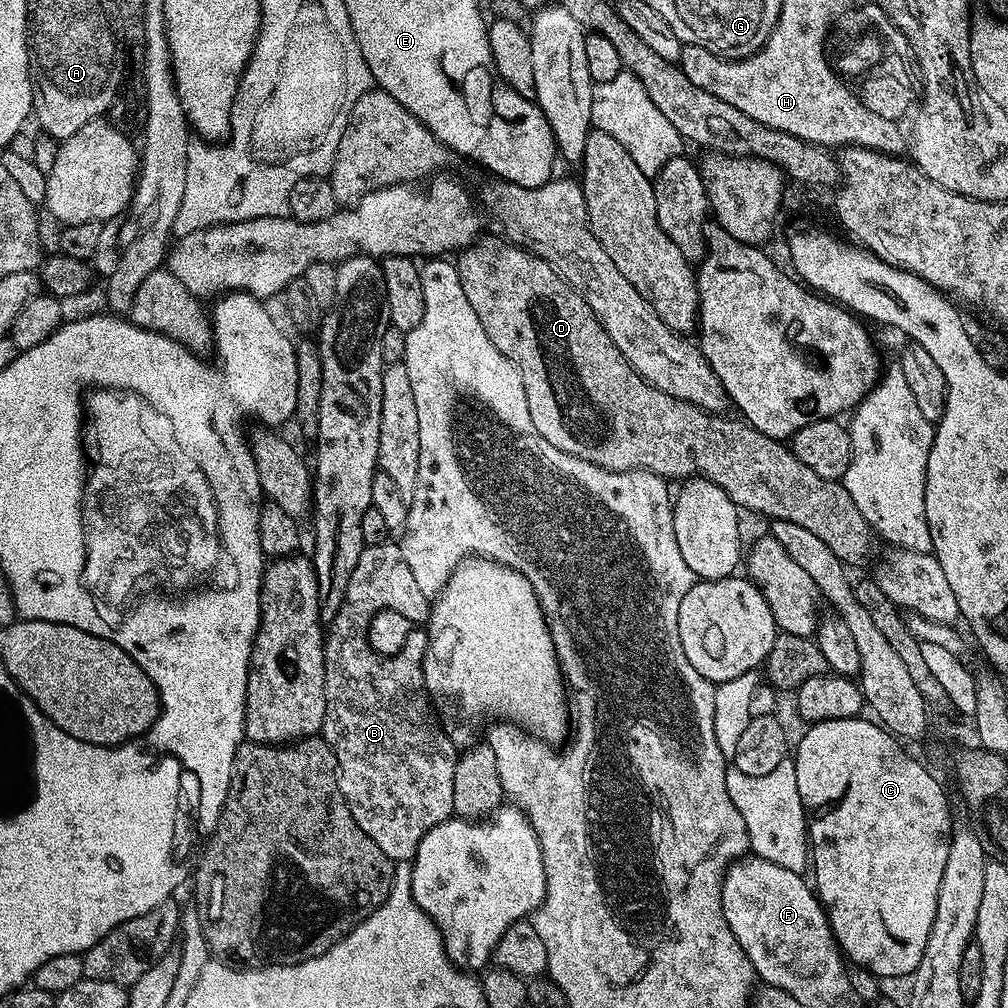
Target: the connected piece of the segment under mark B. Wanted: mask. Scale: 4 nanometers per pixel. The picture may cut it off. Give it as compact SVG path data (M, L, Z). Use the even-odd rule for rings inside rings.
M399 543L367 545L358 558L358 566L354 566L354 574L350 574L346 598L338 614L327 625L324 637L326 718L322 738L336 756L340 793L348 804L354 822L362 826L367 836L374 838L378 850L382 850L382 854L386 854L393 862L411 861L427 832L453 815L454 766L458 759L458 749L454 742L450 742L439 719L434 715L428 692L424 688L424 672L418 672L418 666L406 666L408 678L396 684L376 686L374 680L370 686L366 684L364 688L364 684L356 684L356 680L340 680L340 628L344 620L348 636L362 632L362 618L370 616L378 606L392 606L406 614L418 614L416 610L408 608L414 608L414 602L422 597L422 590L418 590L418 581L414 574L410 574L410 566L406 566L406 558Z

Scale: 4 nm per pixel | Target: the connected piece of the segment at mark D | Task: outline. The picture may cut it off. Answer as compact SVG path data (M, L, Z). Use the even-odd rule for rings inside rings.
M503 238L484 239L469 244L455 261L462 290L466 290L466 299L474 306L474 314L478 314L478 322L482 322L490 342L518 366L526 390L526 406L530 406L530 422L550 446L558 446L566 454L611 472L642 470L669 481L699 478L714 482L745 513L757 512L768 516L769 521L795 522L811 530L845 565L860 564L871 554L872 527L862 518L862 510L854 506L854 498L850 498L841 481L818 478L810 466L798 462L787 443L762 434L743 419L727 420L727 415L709 414L688 400L679 400L647 384L614 346L582 294L575 292L551 266Z

